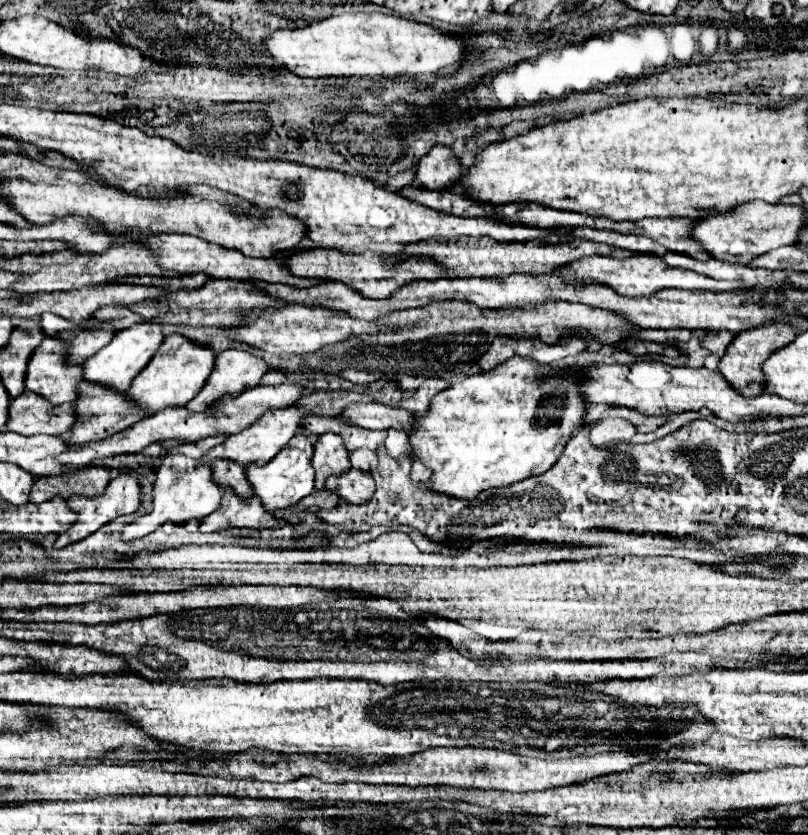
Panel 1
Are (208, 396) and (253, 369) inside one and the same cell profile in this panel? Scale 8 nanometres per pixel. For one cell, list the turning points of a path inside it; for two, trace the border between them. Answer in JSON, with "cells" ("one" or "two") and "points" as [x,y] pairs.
{"cells":"one","points":[[253,372]]}

